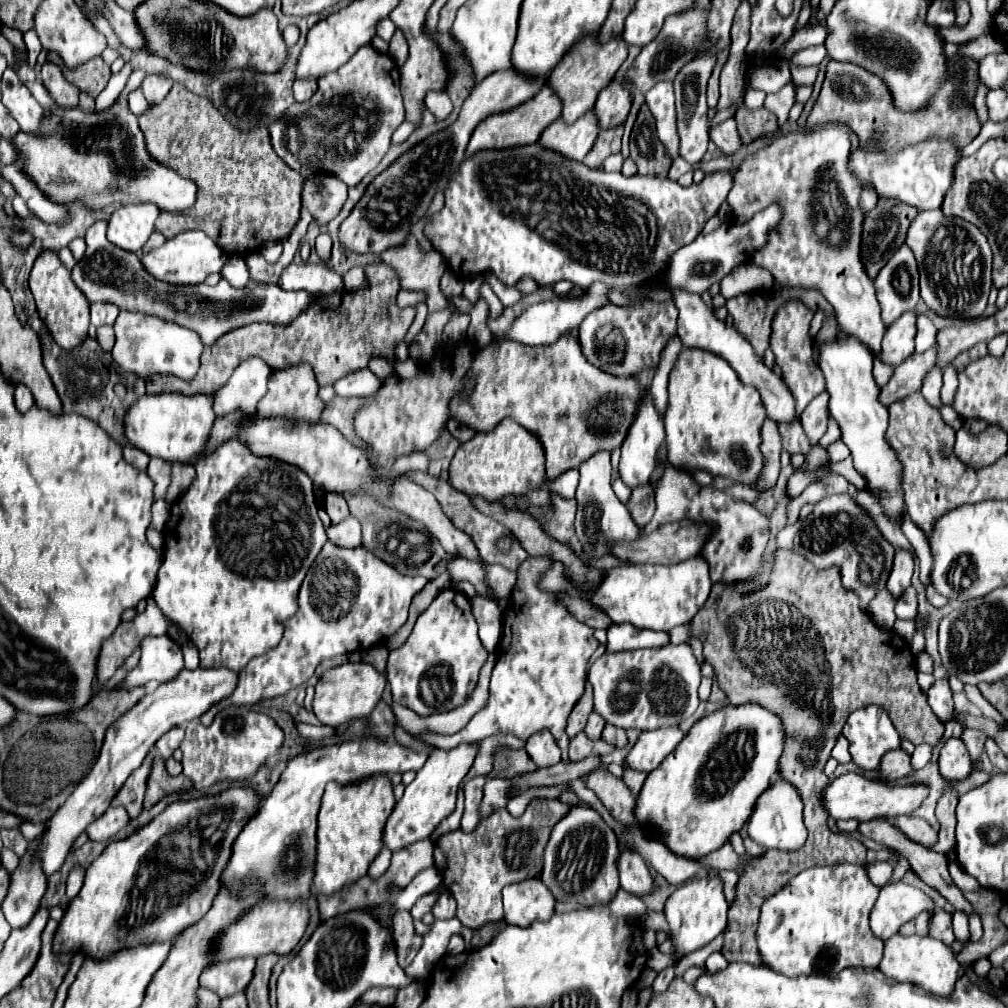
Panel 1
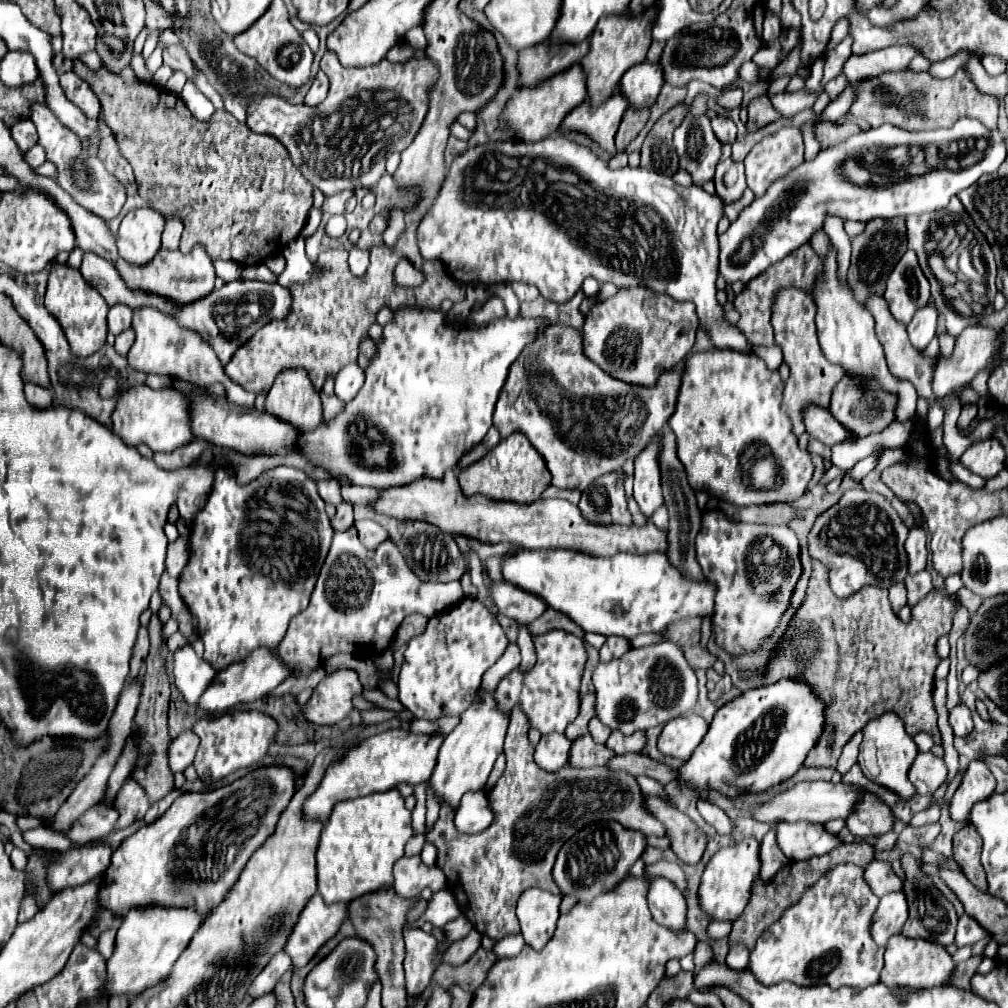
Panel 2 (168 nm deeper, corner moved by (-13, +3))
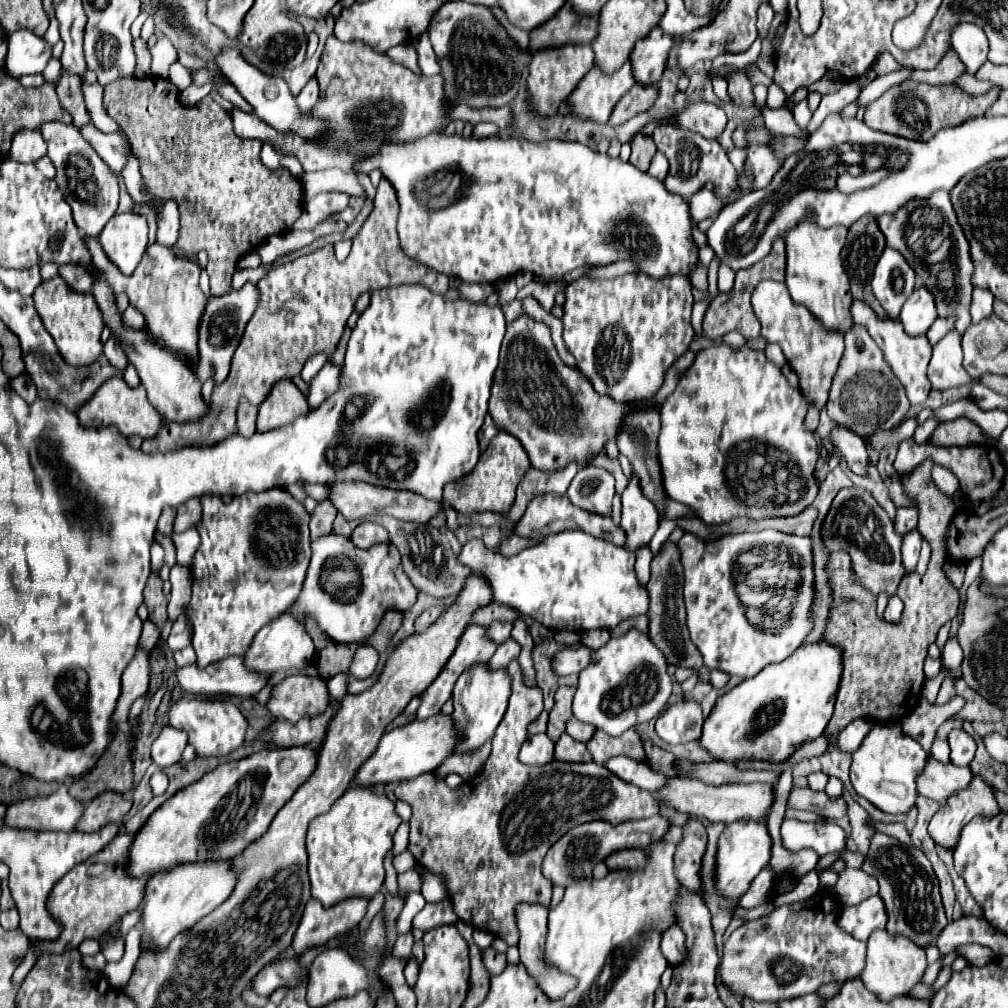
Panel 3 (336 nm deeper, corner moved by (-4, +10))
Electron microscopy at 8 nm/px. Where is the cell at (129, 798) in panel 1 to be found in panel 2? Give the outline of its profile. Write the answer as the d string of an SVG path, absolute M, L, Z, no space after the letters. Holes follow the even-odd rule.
M126 780L126 784L118 790L114 798L114 808L120 814L116 828L122 830L128 828L134 820L144 818L150 808L150 802L146 798L146 792L142 792L140 784L134 784L134 780Z

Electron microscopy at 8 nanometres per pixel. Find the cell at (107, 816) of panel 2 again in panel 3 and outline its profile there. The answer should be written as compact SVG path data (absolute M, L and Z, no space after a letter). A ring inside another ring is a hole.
M61 785L49 797L25 799L11 803L7 807L5 823L15 829L33 829L33 831L73 831L77 821L83 817L85 805L69 797L65 785Z

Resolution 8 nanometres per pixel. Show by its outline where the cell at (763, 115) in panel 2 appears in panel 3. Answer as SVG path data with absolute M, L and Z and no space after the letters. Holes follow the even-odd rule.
M733 71L727 77L727 83L729 83L729 95L733 97L735 105L739 105L739 107L753 107L755 105L753 85L747 79L745 71Z

